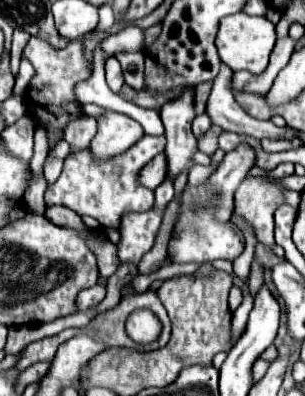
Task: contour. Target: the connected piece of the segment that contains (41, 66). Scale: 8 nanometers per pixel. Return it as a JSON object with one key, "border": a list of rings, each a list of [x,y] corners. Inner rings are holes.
{"border":[[[31,36],[31,40],[27,42],[27,46],[21,54],[35,68],[35,76],[31,78],[31,84],[29,84],[27,96],[25,96],[29,102],[27,110],[29,110],[29,116],[35,118],[37,124],[45,128],[45,132],[49,136],[49,148],[55,148],[55,144],[59,140],[63,140],[67,124],[85,116],[83,106],[75,96],[75,86],[91,76],[91,66],[83,54],[83,48],[85,48],[83,40],[71,40],[69,46],[65,46],[63,50],[55,50],[53,46],[45,44],[43,38]]]}

